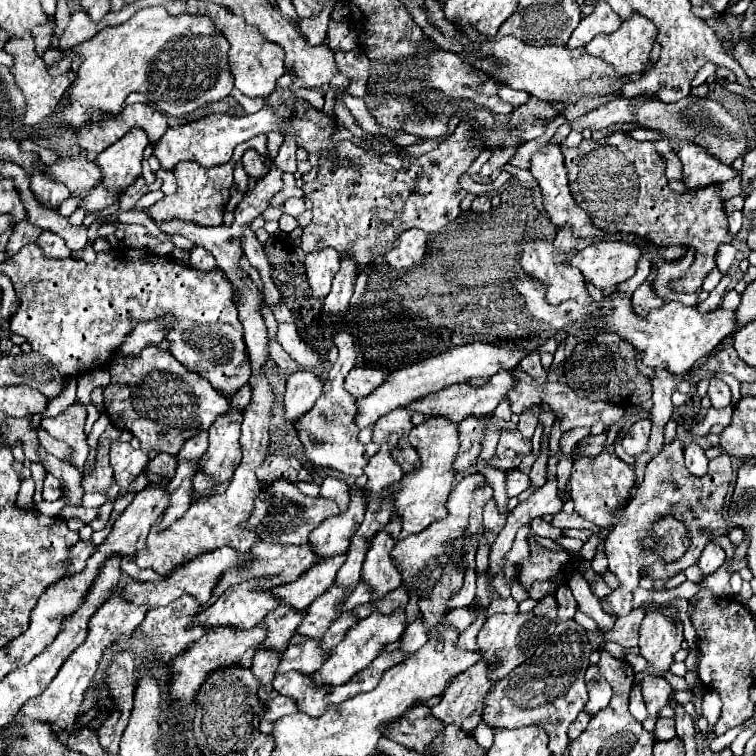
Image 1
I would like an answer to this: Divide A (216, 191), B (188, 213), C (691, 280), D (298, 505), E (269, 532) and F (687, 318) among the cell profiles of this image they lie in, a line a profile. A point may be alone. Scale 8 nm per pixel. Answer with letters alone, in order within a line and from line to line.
A B
C
D E
F

